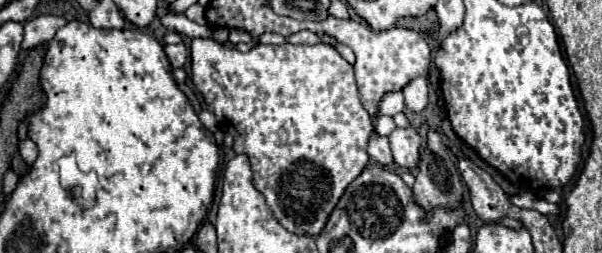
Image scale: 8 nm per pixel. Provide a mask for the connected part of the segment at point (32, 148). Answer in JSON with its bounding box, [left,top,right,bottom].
[19,138,37,164]

